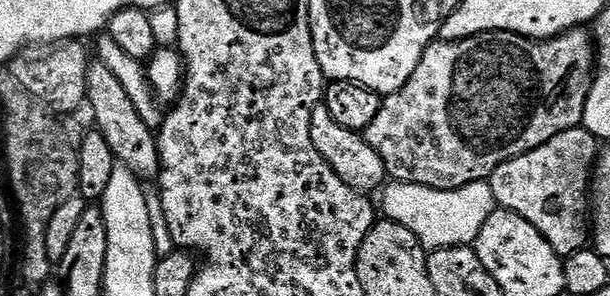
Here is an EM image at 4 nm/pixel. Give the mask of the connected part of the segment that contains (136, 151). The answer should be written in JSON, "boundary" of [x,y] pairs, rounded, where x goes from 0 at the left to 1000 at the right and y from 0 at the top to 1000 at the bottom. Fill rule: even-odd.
{"boundary":[[[161,203],[151,206],[143,233],[141,355],[149,358],[149,385],[156,395],[154,436],[162,439],[172,473],[179,473],[179,500],[185,500],[190,537],[211,564],[230,608],[259,605],[264,564],[256,443],[248,439],[238,405],[231,405],[231,389],[225,365],[218,365],[205,294],[195,280],[192,257],[185,257],[185,243]]]}

